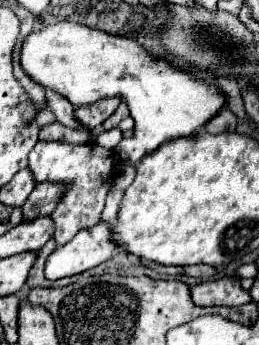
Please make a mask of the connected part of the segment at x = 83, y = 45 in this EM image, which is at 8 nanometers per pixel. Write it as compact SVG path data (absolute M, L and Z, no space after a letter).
M60 21L56 25L44 25L28 35L22 49L22 67L24 71L40 85L52 87L60 95L64 95L74 107L92 105L104 97L120 97L126 101L130 109L130 117L134 119L134 135L118 143L116 157L122 165L138 165L138 161L158 149L164 141L176 137L196 137L198 131L226 105L226 95L216 87L208 85L204 79L184 71L170 61L148 53L136 39L110 35L100 29L90 29L86 25Z

